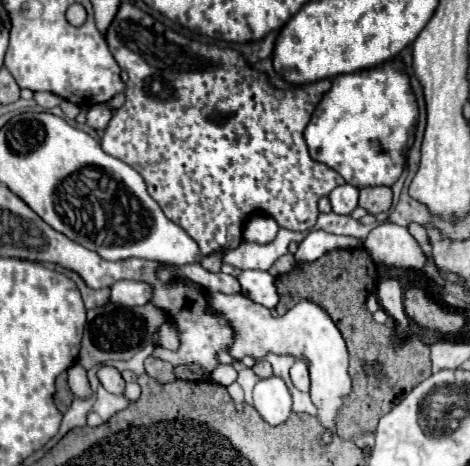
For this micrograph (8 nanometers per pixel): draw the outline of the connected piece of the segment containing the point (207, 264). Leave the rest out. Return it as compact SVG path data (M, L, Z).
M214 252L206 258L202 258L202 268L208 272L220 272L220 264L222 264L222 252Z

